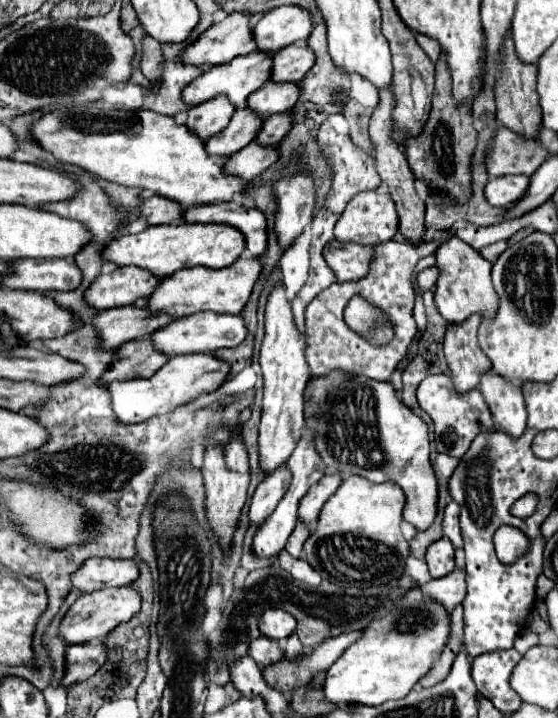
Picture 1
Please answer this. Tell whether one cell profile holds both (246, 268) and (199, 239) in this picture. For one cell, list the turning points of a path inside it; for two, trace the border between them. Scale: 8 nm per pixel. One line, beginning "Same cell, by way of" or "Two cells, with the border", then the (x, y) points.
Two cells, with the border (177, 272), (181, 269), (190, 269), (191, 267), (198, 266), (211, 269), (230, 267), (237, 259), (244, 255)

